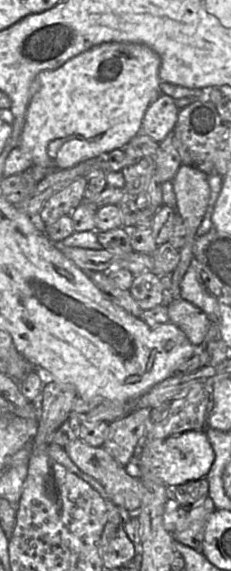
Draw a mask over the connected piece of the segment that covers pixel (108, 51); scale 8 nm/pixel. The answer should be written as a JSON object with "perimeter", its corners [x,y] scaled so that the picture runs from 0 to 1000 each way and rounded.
{"perimeter":[[[463,74],[316,100],[247,121],[173,126],[147,144],[147,165],[117,189],[78,259],[134,271],[143,289],[264,298],[498,261],[537,263],[576,240],[615,233],[632,193],[701,165],[688,158],[693,112],[688,96],[623,77]]]}

